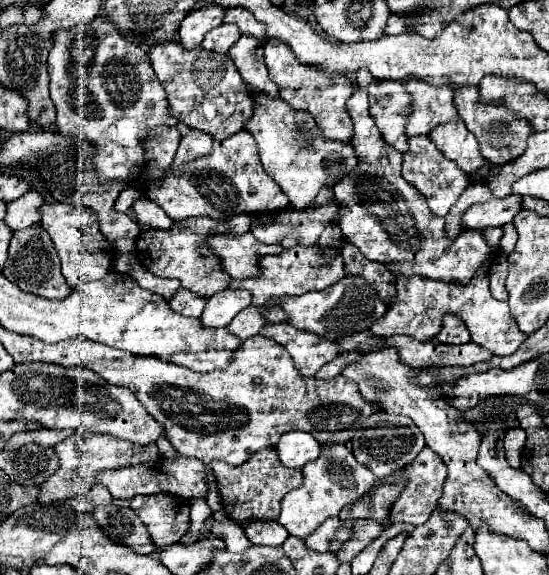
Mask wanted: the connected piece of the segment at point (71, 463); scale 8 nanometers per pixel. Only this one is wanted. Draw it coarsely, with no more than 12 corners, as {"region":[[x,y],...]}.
{"region":[[77,429],[55,445],[59,469],[39,503],[65,501],[97,485],[101,471],[155,461],[137,445]]}

